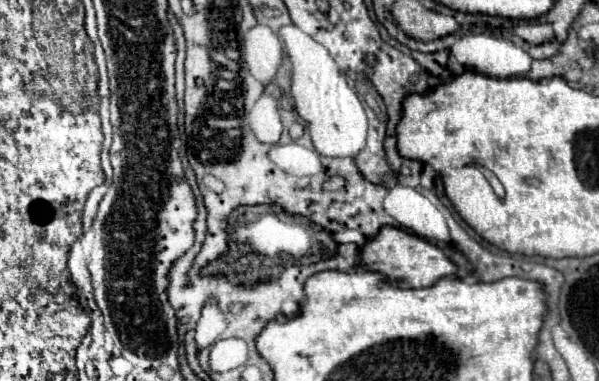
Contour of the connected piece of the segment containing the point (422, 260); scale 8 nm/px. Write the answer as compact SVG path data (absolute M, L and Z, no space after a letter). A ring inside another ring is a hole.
M384 226L364 248L362 248L362 266L366 270L378 270L390 278L396 286L406 288L428 288L434 286L440 278L456 274L456 264L428 240L410 234L396 226Z

